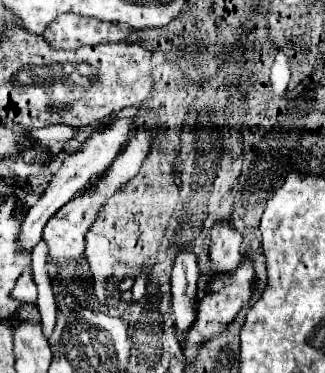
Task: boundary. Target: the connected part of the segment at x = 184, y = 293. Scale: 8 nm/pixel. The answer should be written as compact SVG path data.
M190 249L178 251L172 269L172 313L178 343L184 345L186 331L196 321L196 281L200 277L200 269L196 263L196 255Z

